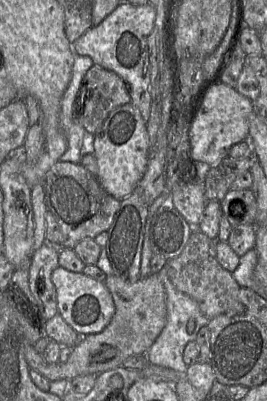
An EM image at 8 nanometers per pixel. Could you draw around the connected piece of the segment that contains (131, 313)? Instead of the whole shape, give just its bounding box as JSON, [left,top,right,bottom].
[18,273,167,381]

